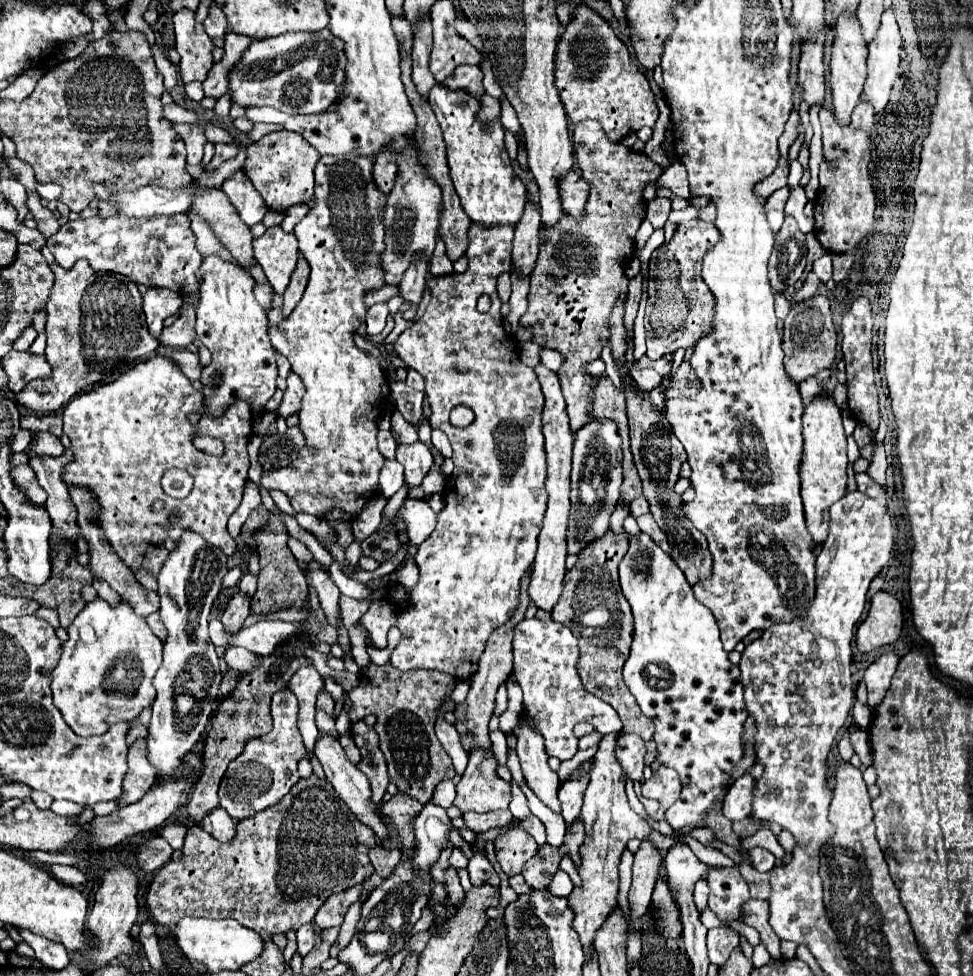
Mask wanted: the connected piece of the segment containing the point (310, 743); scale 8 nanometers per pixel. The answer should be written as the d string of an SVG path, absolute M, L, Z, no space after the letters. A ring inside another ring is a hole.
M304 667L294 673L292 681L288 681L288 689L292 689L292 693L296 693L296 699L300 701L298 727L300 727L304 745L310 753L318 737L318 727L314 725L314 707L316 707L318 693L324 689L324 679L314 667Z

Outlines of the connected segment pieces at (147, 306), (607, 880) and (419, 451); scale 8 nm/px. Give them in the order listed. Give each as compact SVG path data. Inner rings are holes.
M150 287L144 295L144 315L146 315L146 323L148 323L148 331L152 333L152 337L160 337L162 333L162 323L168 315L174 315L180 309L180 295L168 289L156 289Z
M608 733L600 739L598 751L592 759L592 771L590 771L590 785L584 795L584 805L582 805L582 821L586 825L586 841L580 847L582 855L582 867L580 867L580 877L582 877L582 887L574 887L574 891L568 895L568 903L574 911L574 923L572 927L576 929L584 951L588 953L588 947L594 941L594 933L600 929L612 907L616 905L616 895L618 895L618 863L620 855L626 847L626 843L634 837L638 839L650 839L652 843L660 845L660 849L668 849L683 843L677 839L670 839L654 831L640 815L636 815L630 805L628 797L624 791L624 773L622 765L616 759L616 741L618 733Z
M416 441L412 445L400 445L396 451L396 461L400 461L404 465L406 483L412 487L422 483L424 475L430 471L430 467L434 463L430 447L422 441Z

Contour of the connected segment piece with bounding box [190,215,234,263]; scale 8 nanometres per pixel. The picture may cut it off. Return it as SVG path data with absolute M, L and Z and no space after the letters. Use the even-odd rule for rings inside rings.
M192 215L190 217L192 219L192 231L196 233L196 249L202 253L202 255L208 255L208 253L220 253L224 259L230 259L232 263L234 263L234 259L230 257L230 253L222 247L222 243L214 237L214 233L208 229L208 225L200 219L200 217L196 217L196 215Z

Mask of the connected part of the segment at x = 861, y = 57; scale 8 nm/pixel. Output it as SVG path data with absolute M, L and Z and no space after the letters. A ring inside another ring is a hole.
M856 13L836 19L834 25L834 45L832 45L832 59L830 59L830 87L832 87L832 109L838 119L838 123L848 125L850 115L854 111L856 101L862 95L862 87L866 81L866 57L868 57L868 45L864 45L864 37L860 33L860 21Z

